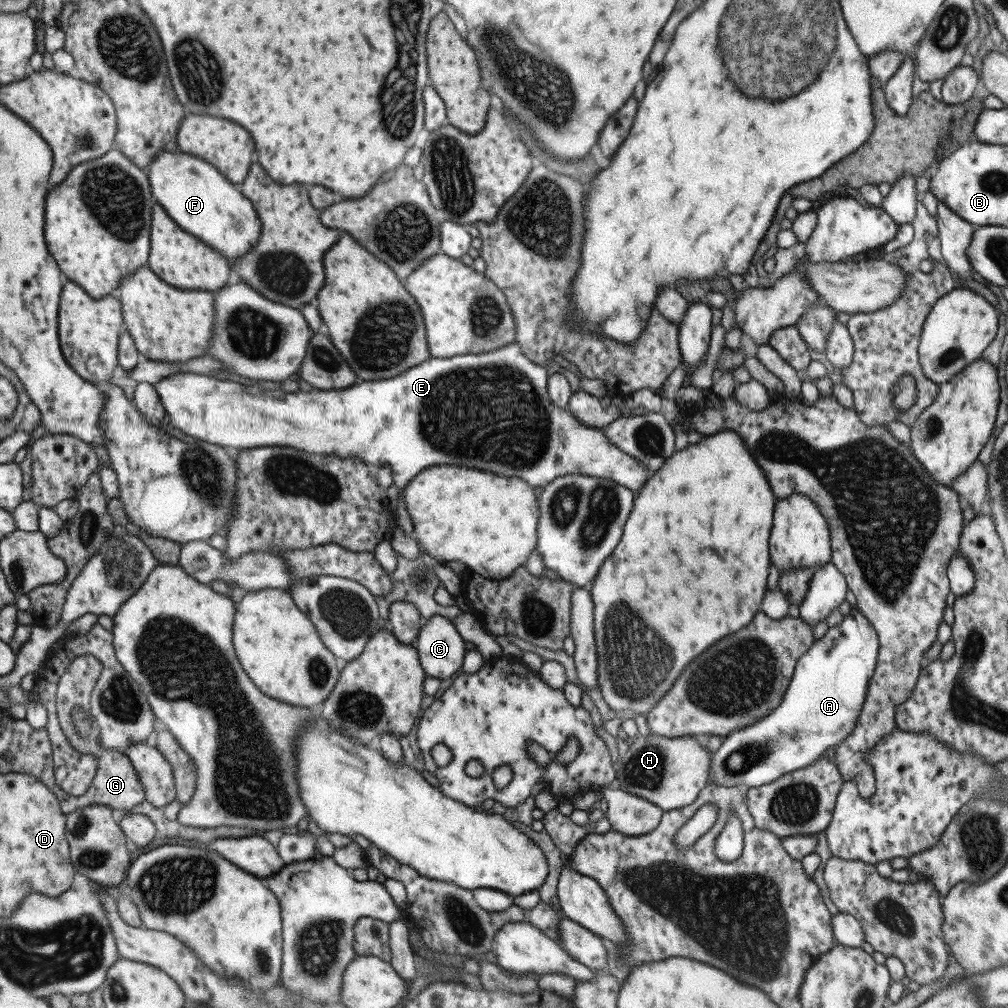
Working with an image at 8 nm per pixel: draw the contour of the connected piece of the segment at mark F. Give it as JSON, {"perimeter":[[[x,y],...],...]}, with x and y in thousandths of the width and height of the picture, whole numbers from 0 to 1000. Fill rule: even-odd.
{"perimeter":[[[158,150],[147,165],[147,184],[153,200],[176,225],[213,247],[226,261],[245,252],[255,240],[259,224],[251,204],[212,165],[178,150]]]}

